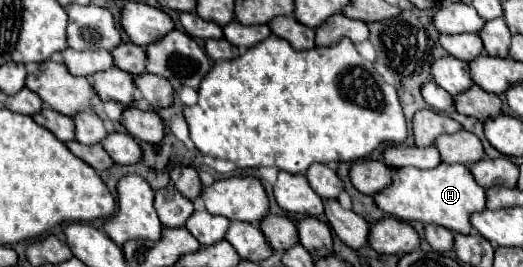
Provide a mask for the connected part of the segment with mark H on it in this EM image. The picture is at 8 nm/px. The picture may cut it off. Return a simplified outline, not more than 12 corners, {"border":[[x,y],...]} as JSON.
{"border":[[464,164],[396,168],[374,194],[400,220],[468,234],[486,190]]}

